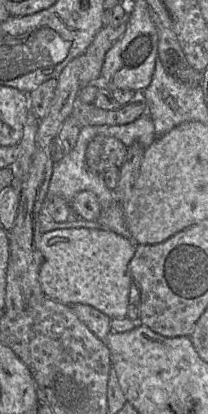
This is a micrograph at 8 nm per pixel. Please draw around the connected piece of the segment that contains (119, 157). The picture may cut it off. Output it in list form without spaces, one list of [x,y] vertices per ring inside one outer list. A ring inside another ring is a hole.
[[[97,135],[86,149],[86,164],[96,173],[104,174],[112,167],[120,168],[127,156],[128,147],[115,137]]]

